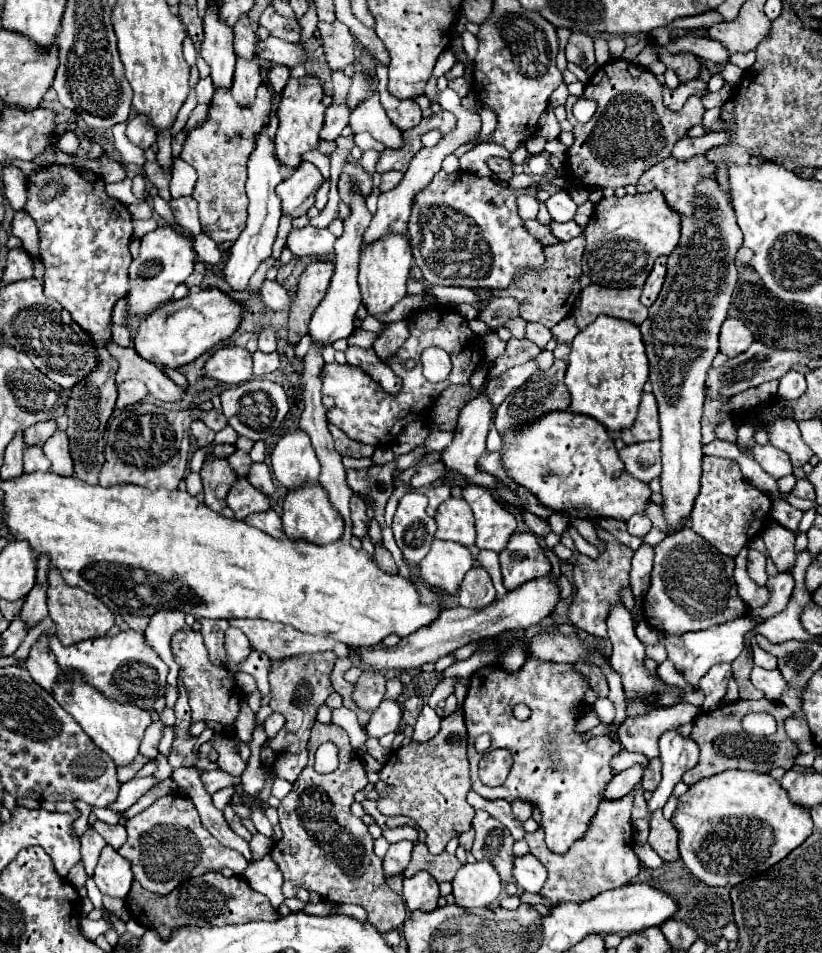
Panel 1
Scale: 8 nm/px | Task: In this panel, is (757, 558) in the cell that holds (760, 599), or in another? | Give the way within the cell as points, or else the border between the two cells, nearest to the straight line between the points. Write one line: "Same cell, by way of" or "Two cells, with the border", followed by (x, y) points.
Two cells, with the border (749, 550), (747, 555), (748, 576), (758, 586), (765, 587)

